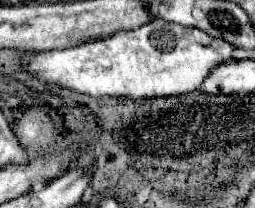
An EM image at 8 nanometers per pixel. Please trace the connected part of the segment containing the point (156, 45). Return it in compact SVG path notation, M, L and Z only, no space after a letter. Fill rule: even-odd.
M151 20L137 30L121 30L109 38L87 42L81 46L65 48L65 50L51 50L51 52L37 52L25 54L23 62L31 72L35 72L41 80L51 80L63 84L75 92L89 94L89 96L125 96L125 98L155 98L155 96L173 96L173 94L187 94L201 86L205 74L233 58L237 46L229 46L229 42L221 38L213 38L203 30L193 26L171 24L165 20Z

